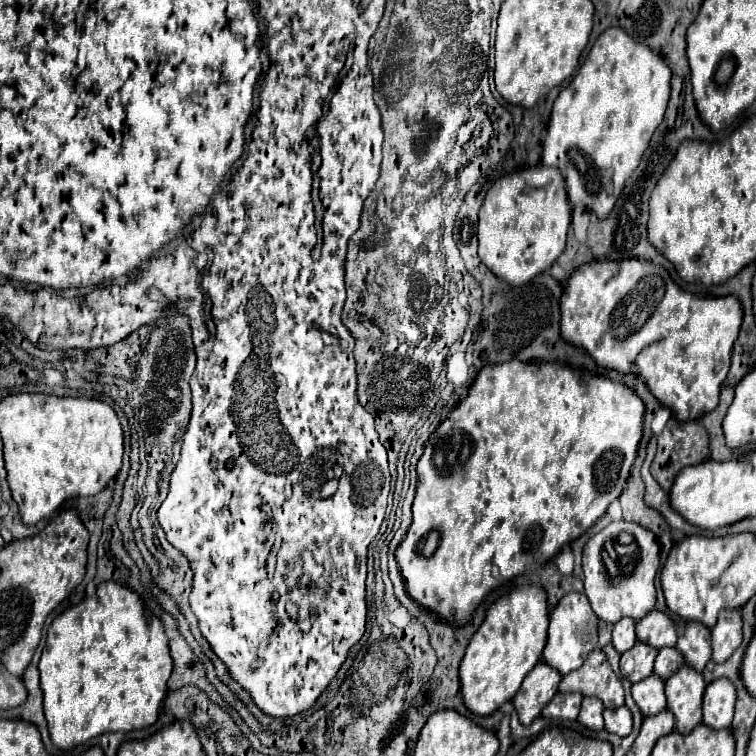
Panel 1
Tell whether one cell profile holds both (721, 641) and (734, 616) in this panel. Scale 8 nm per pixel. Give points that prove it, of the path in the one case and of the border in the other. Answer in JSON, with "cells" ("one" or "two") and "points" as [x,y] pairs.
{"cells":"one","points":[[727,627]]}

